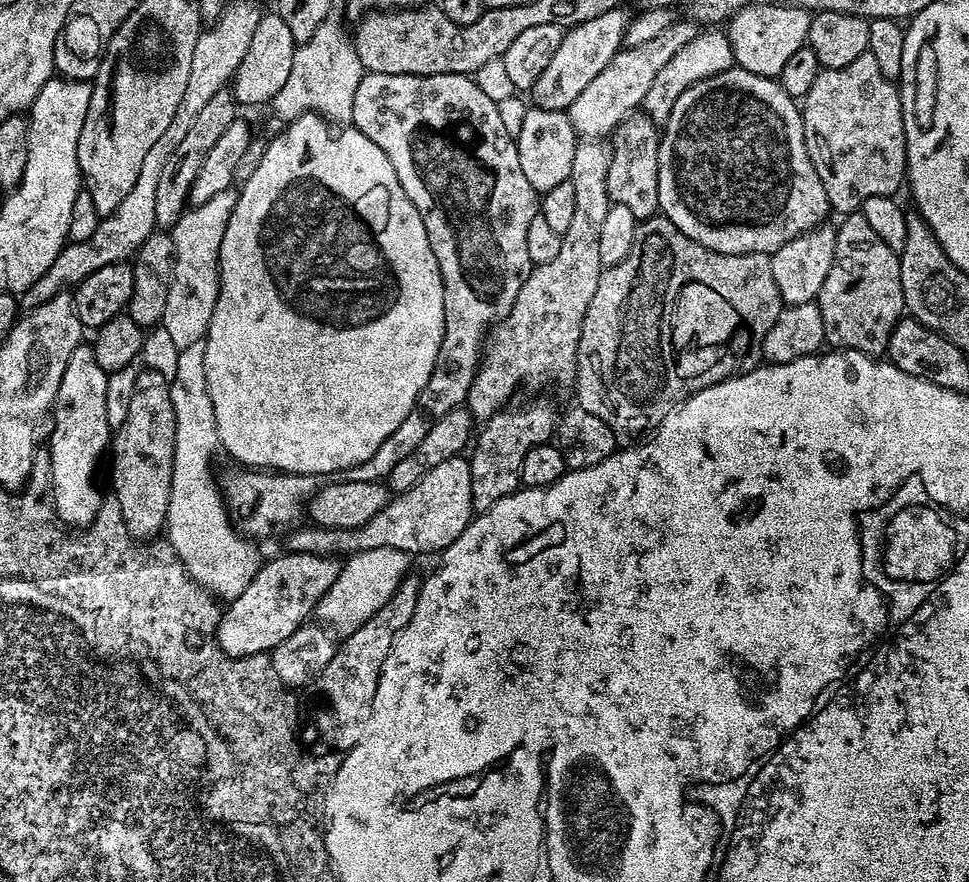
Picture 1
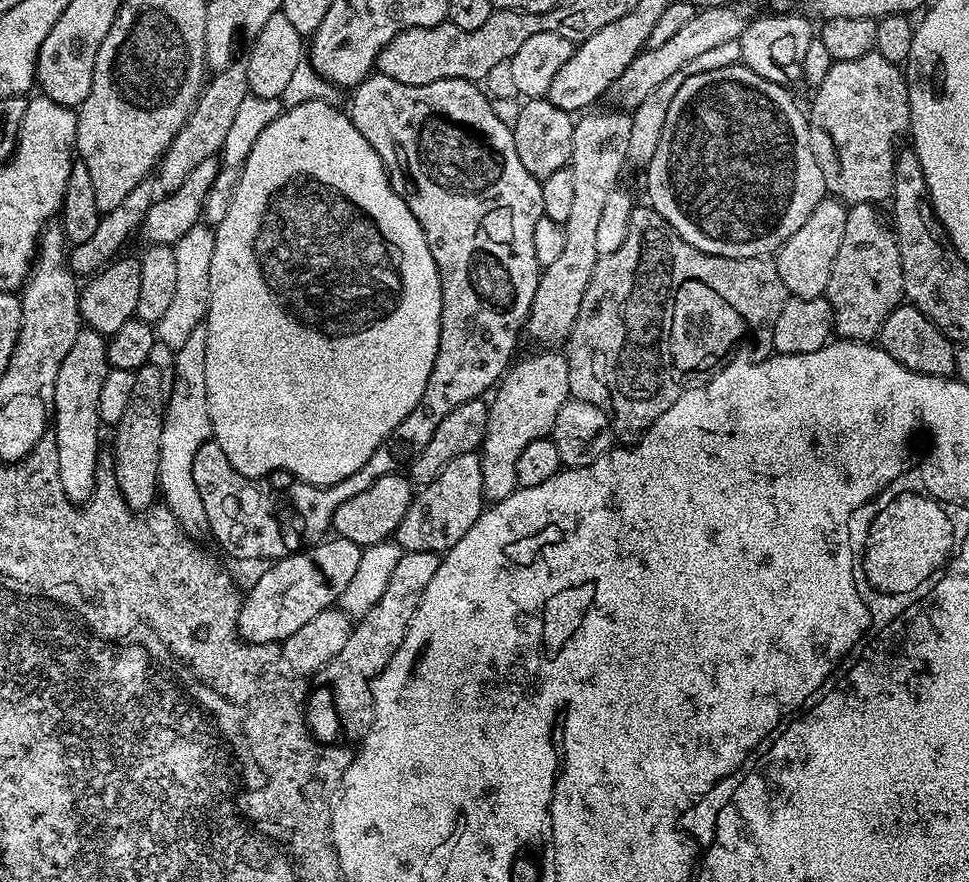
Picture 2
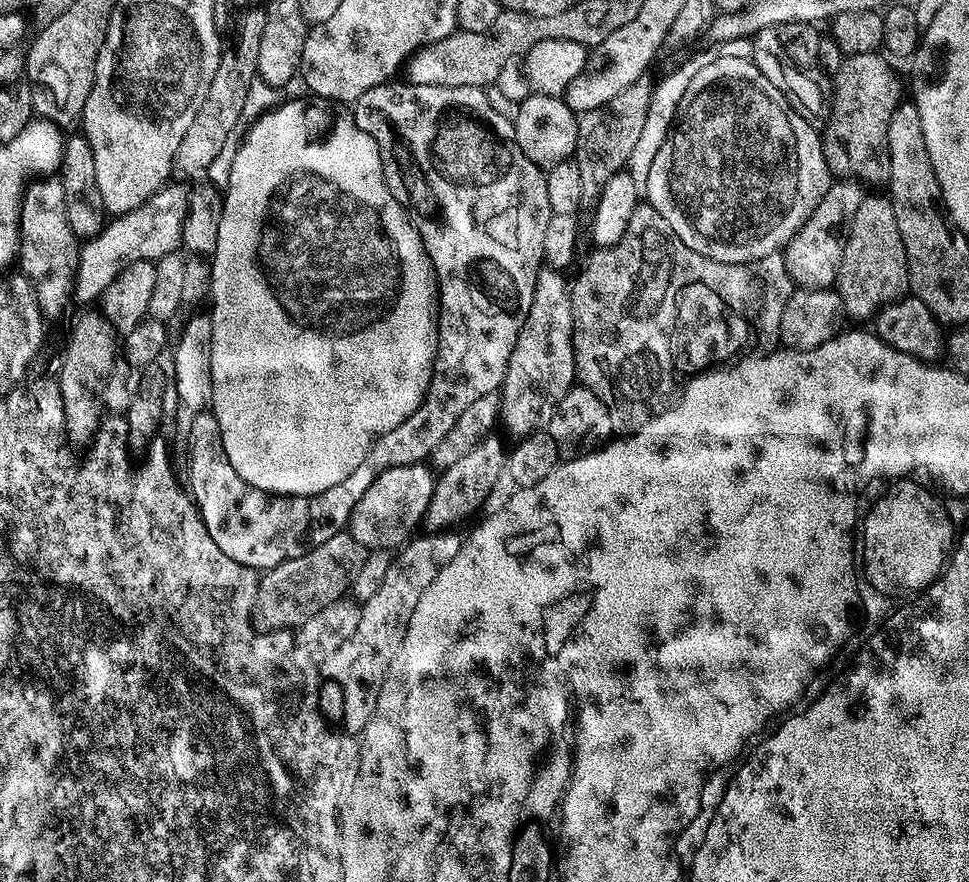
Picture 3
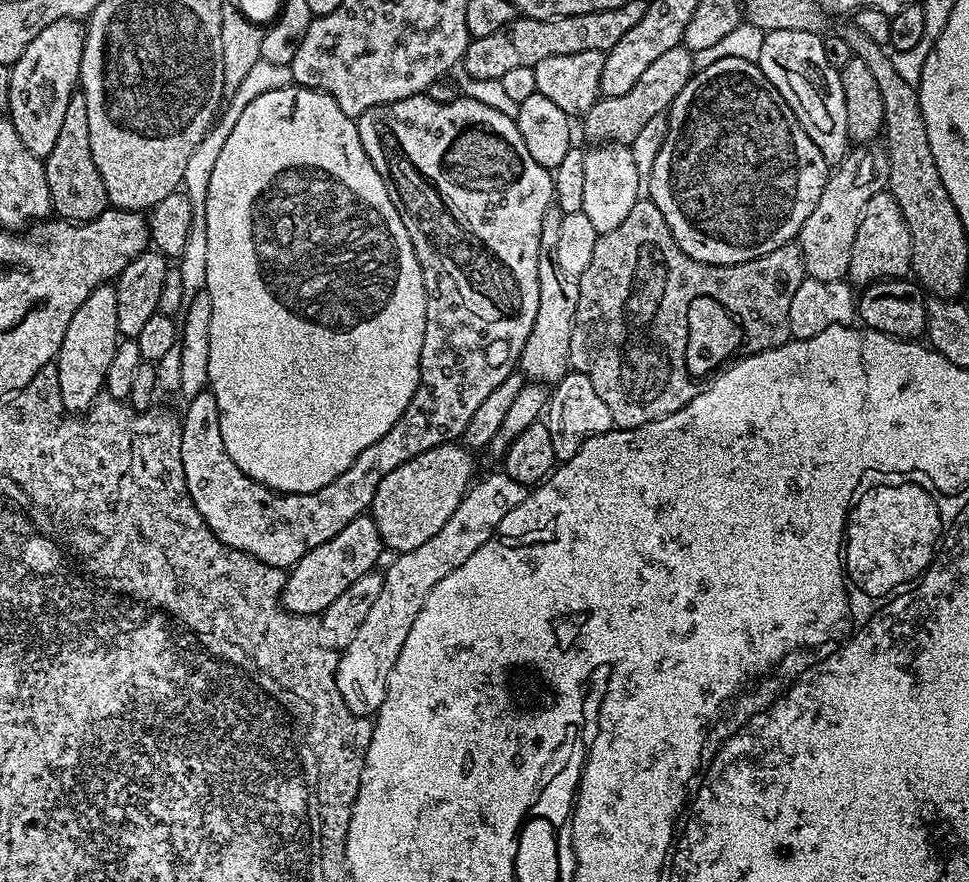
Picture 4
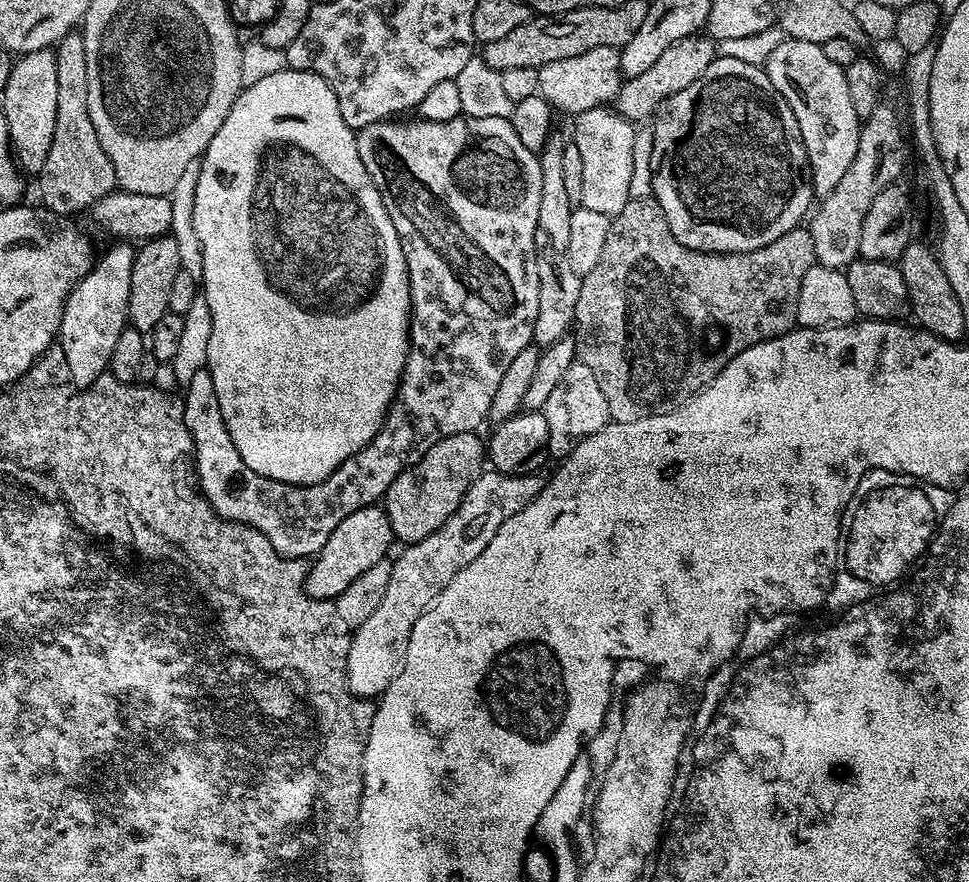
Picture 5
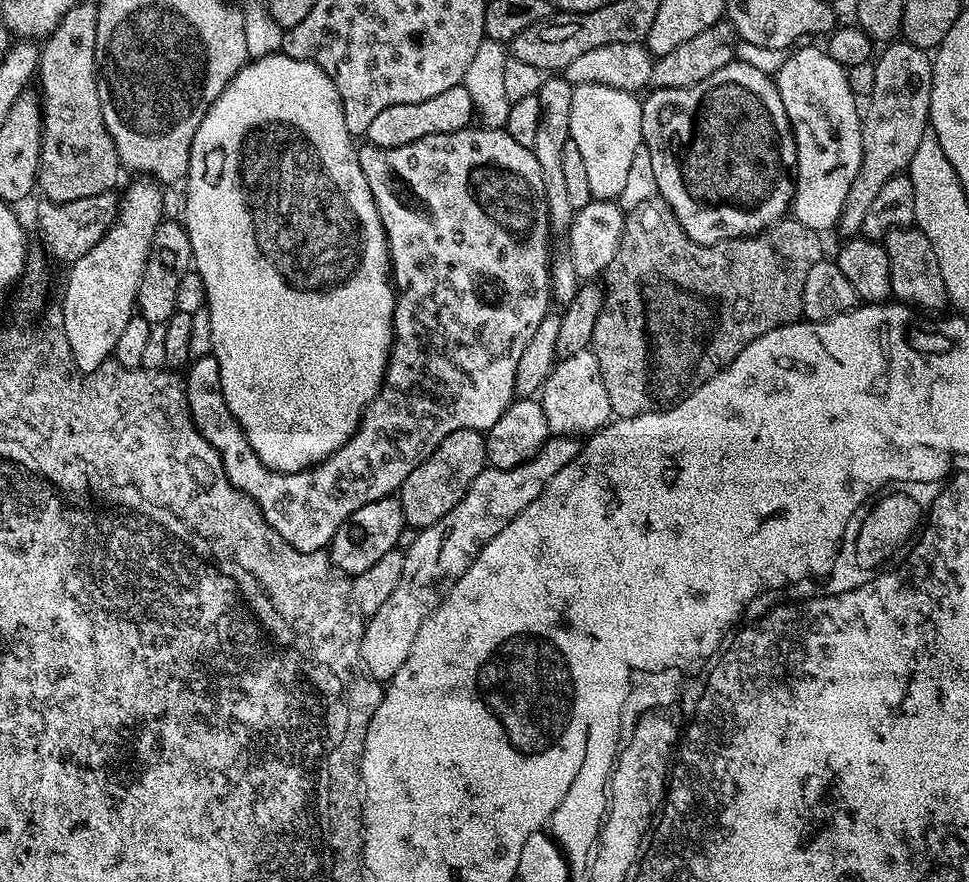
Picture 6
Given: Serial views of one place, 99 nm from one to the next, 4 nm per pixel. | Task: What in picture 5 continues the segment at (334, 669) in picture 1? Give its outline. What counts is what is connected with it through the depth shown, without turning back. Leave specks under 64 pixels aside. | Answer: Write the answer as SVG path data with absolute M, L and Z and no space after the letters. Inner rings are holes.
M485 470L479 478L466 490L458 510L417 544L409 544L403 549L400 557L392 560L390 582L386 586L386 595L374 609L374 614L362 622L352 633L348 642L348 657L346 658L346 678L348 689L361 700L372 700L384 695L390 682L400 671L404 663L406 646L410 642L410 630L424 611L432 605L446 590L446 586L486 546L490 546L490 538L498 534L502 522L508 516L518 514L544 488L545 477L540 474L531 476L508 476L504 472Z

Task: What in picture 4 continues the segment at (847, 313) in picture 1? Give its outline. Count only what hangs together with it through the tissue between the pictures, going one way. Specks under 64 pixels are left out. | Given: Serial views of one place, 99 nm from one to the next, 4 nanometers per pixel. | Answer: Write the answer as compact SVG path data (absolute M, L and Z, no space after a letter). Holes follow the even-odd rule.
M885 190L874 194L874 198L866 202L866 210L862 210L862 218L858 222L847 279L853 285L863 286L876 280L898 280L907 277L911 270L912 247L906 218L902 218L902 210L898 210L898 202L891 192Z

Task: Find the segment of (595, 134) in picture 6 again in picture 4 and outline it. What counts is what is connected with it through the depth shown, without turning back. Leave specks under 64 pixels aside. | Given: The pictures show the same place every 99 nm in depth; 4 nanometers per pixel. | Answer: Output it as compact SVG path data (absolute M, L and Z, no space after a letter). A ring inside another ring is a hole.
M605 143L603 146L589 147L584 153L586 158L586 178L582 197L583 212L590 218L594 230L599 234L609 232L630 214L630 209L641 199L638 194L638 166L634 166L631 147L622 144Z

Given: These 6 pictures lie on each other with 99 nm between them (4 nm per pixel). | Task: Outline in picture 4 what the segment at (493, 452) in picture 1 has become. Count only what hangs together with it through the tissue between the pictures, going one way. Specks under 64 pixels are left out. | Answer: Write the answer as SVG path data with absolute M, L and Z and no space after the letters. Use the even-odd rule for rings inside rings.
M553 206L546 210L546 218L542 218L542 238L538 246L538 314L534 314L534 326L530 330L530 338L526 338L526 346L522 346L518 365L519 371L529 381L545 386L555 386L570 371L570 334L574 310L578 310L580 289L579 283L573 277L562 274L562 266L558 266L558 226L561 215L560 209Z

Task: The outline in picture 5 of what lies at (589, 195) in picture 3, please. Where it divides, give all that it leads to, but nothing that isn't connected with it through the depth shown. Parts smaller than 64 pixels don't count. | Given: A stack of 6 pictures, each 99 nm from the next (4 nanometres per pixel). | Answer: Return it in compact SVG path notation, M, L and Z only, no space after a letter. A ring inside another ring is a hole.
M697 34L682 38L682 42L674 42L674 46L669 46L654 66L649 66L643 74L630 76L625 79L620 88L620 93L616 95L614 101L615 111L619 112L625 120L633 122L644 122L647 118L655 117L656 109L666 99L678 90L686 90L690 82L702 78L706 74L706 66L710 66L718 55L717 41L707 34Z

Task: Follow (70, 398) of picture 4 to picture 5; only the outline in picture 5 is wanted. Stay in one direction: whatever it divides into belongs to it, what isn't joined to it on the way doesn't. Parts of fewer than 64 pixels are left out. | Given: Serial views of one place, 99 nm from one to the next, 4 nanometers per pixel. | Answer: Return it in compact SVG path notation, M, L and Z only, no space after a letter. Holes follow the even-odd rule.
M116 242L113 248L108 248L104 253L99 253L98 259L87 274L74 286L74 290L66 298L66 306L62 310L62 322L58 347L66 358L67 374L69 381L77 389L89 388L94 381L108 372L110 354L114 354L114 345L118 342L118 334L128 324L128 302L130 298L130 270L134 266L136 248L128 242Z

